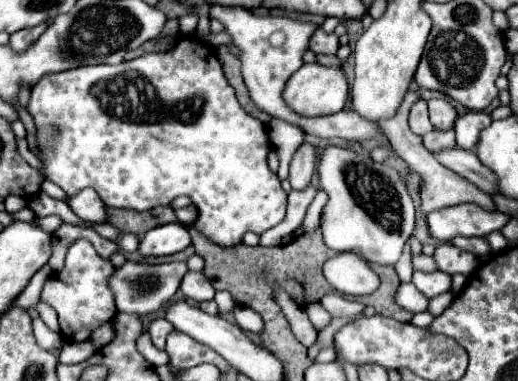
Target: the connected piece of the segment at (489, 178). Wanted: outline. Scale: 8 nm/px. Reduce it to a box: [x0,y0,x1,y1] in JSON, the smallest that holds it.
[434,147,498,195]

